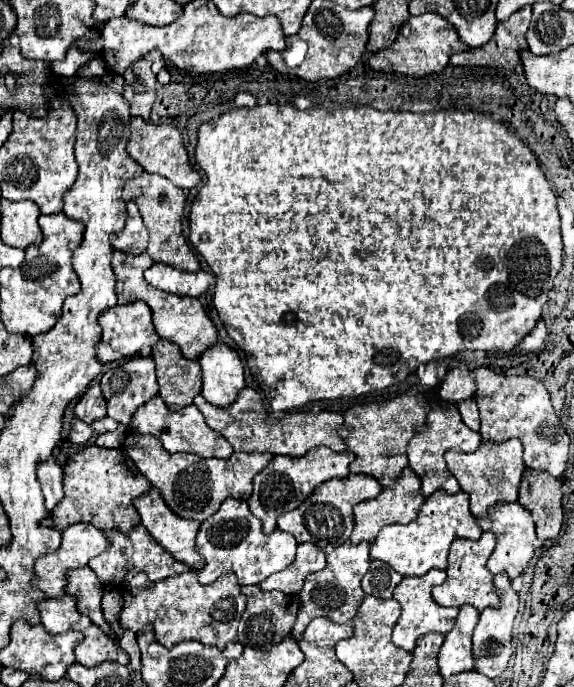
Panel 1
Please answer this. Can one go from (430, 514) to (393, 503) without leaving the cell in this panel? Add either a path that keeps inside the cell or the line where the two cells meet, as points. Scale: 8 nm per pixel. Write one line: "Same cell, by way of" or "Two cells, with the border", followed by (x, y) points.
Two cells, with the border (371, 545), (375, 543), (382, 528), (397, 523), (409, 524), (416, 520), (424, 505), (425, 497)

